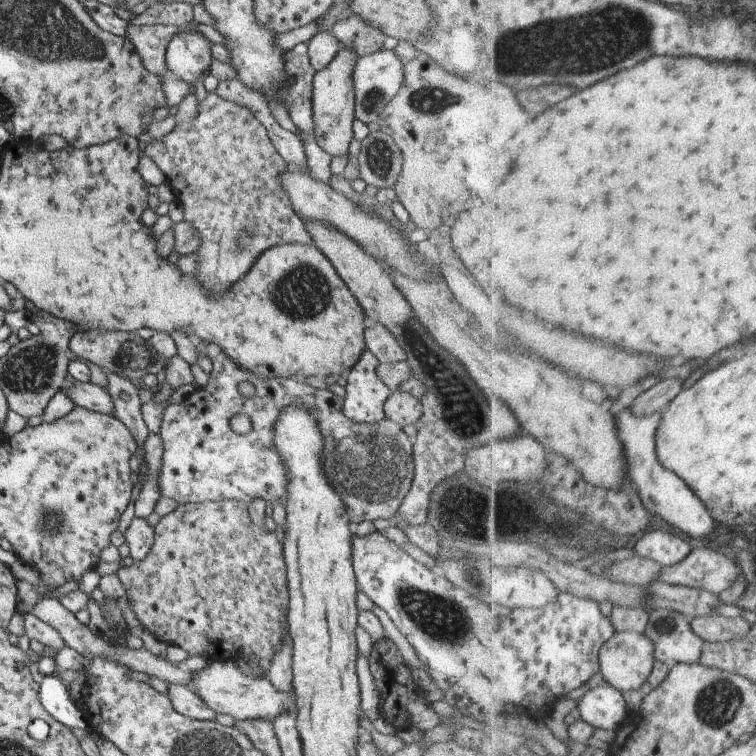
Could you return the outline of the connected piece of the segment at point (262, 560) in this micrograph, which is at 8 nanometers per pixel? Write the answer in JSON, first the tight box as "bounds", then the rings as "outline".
{"bounds":[116,499,288,664],"outline":[[[221,499],[218,501],[203,501],[202,503],[184,503],[177,505],[173,511],[159,517],[154,526],[154,541],[149,552],[129,566],[122,566],[116,572],[119,582],[125,589],[128,606],[133,611],[139,624],[145,631],[149,631],[159,641],[175,644],[189,655],[205,656],[213,660],[229,660],[239,655],[252,655],[267,664],[274,655],[276,646],[282,637],[282,628],[285,627],[288,590],[286,587],[286,566],[282,546],[279,544],[269,526],[255,526],[248,515],[247,505],[243,501]]]}

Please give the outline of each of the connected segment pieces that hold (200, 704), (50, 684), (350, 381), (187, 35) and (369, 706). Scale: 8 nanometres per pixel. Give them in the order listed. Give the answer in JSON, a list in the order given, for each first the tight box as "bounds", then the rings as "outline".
[{"bounds":[166,684,214,721],"outline":[[[166,684],[166,697],[175,712],[198,721],[213,721],[214,713],[205,703],[185,685]]]},{"bounds":[38,676,89,730],"outline":[[[46,676],[38,684],[38,697],[42,707],[59,724],[69,728],[81,728],[88,730],[89,723],[81,715],[70,699],[67,684],[58,676]]]},{"bounds":[342,349,391,423],"outline":[[[364,349],[359,360],[345,372],[347,380],[344,387],[345,396],[342,398],[342,413],[355,422],[374,423],[384,417],[383,405],[385,399],[389,396],[389,393],[391,393],[391,390],[388,385],[377,376],[376,368],[378,364],[379,362],[375,356],[373,356],[369,350]]]},{"bounds":[164,29,210,85],"outline":[[[181,29],[170,39],[164,52],[168,76],[197,85],[200,76],[209,66],[210,42],[195,29]]]},{"bounds":[355,653,379,723],"outline":[[[358,653],[355,658],[355,675],[359,685],[359,708],[372,723],[379,717],[377,689],[369,672],[367,658]]]}]

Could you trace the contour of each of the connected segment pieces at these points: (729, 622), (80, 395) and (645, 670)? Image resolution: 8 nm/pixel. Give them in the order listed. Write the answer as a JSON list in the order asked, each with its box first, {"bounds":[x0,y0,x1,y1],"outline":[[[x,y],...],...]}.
[{"bounds":[691,614,752,643],"outline":[[[711,614],[695,617],[691,621],[694,631],[705,642],[711,643],[742,639],[745,635],[749,636],[752,626],[741,615],[738,617],[723,617]]]},{"bounds":[61,378,113,416],"outline":[[[67,378],[61,388],[75,407],[113,416],[111,397],[99,385],[82,383],[73,378]]]},{"bounds":[601,631,655,692],"outline":[[[617,631],[614,638],[602,648],[601,673],[603,680],[623,692],[639,690],[654,671],[655,661],[654,644],[649,637],[636,631]]]}]

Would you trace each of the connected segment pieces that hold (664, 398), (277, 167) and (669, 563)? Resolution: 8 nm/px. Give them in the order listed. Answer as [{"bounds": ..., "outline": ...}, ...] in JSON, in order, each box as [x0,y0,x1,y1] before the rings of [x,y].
[{"bounds":[632,377,683,417],"outline":[[[677,377],[661,379],[657,384],[635,398],[632,413],[639,417],[664,413],[683,390],[683,380]]]},{"bounds":[141,91,313,293],"outline":[[[201,91],[198,103],[194,120],[183,123],[176,118],[175,128],[170,134],[159,140],[153,139],[152,143],[145,142],[147,145],[141,148],[141,152],[163,172],[165,182],[183,209],[183,221],[194,226],[199,240],[198,250],[193,252],[197,256],[197,270],[185,270],[185,275],[195,277],[208,293],[220,293],[243,276],[258,254],[269,247],[289,243],[311,245],[313,242],[292,209],[288,194],[282,189],[280,174],[287,170],[287,164],[269,140],[265,127],[249,109],[223,100],[214,92]]]},{"bounds":[634,530,694,568],"outline":[[[665,530],[642,534],[637,538],[634,547],[637,556],[650,558],[662,564],[664,568],[675,567],[694,550],[685,538]]]}]

